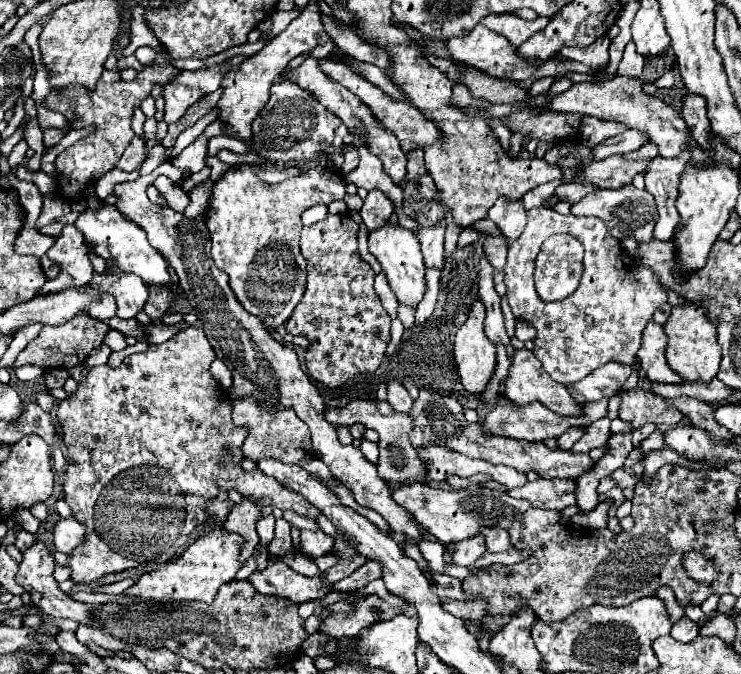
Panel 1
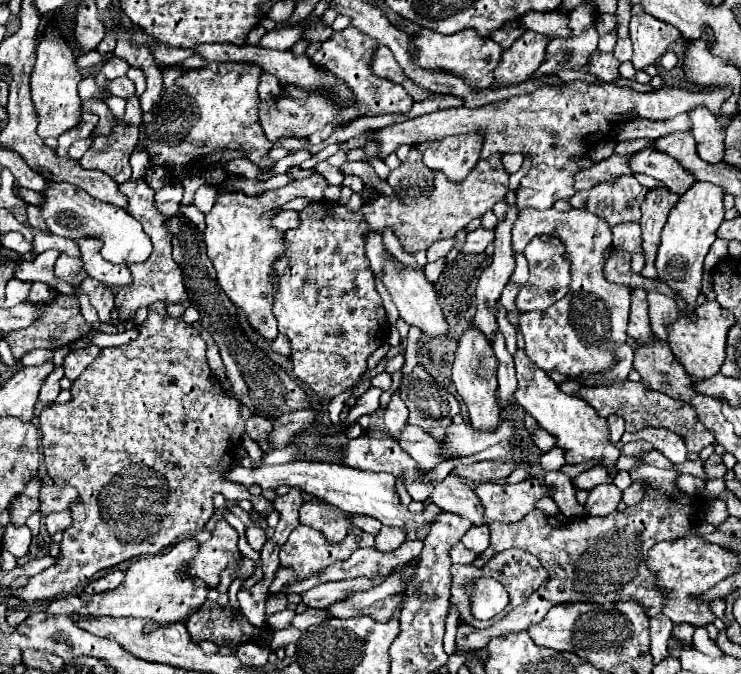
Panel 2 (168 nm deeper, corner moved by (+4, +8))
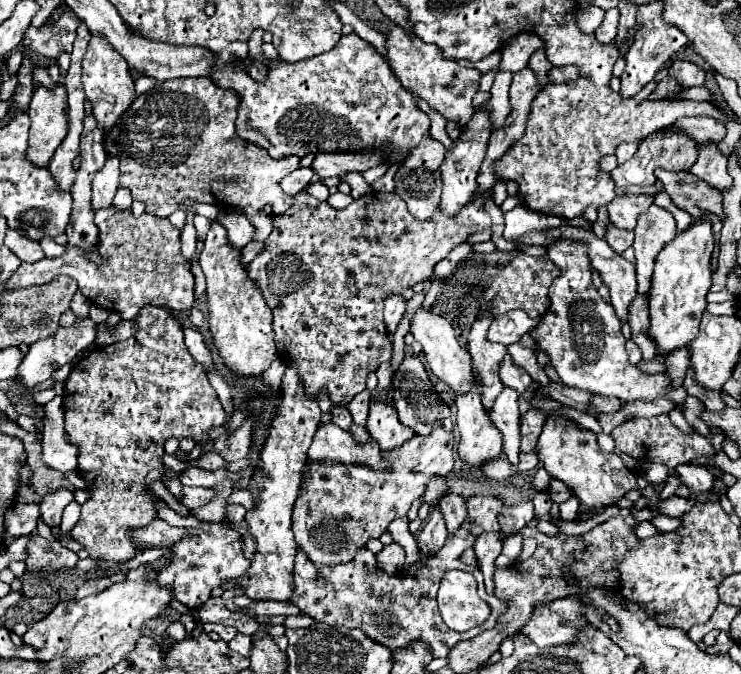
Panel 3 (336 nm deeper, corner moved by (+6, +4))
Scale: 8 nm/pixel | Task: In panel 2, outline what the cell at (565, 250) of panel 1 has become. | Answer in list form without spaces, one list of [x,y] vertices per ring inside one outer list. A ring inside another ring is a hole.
[[[536,236],[526,246],[524,256],[530,264],[530,280],[516,296],[518,310],[532,312],[532,310],[542,310],[552,306],[556,300],[560,300],[568,292],[568,284],[570,284],[570,262],[564,256],[564,244],[558,238]]]

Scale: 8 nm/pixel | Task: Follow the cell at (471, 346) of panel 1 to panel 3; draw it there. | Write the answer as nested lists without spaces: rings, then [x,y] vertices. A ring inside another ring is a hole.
[[[472,380],[470,392],[456,394],[460,446],[458,452],[470,466],[480,466],[490,458],[498,458],[502,450],[502,434],[494,428],[488,410],[482,404],[482,382]]]

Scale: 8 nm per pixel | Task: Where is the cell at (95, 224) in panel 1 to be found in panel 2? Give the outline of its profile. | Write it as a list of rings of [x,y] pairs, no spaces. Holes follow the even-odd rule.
[[[50,182],[46,192],[42,192],[42,196],[44,196],[44,202],[40,204],[42,218],[46,220],[46,226],[52,234],[72,238],[72,240],[96,236],[104,242],[102,256],[116,264],[146,262],[146,258],[150,256],[152,242],[150,242],[148,234],[142,230],[140,222],[136,222],[132,216],[128,216],[118,206],[94,200],[84,190],[68,186],[68,184],[60,184],[60,182],[58,184]]]

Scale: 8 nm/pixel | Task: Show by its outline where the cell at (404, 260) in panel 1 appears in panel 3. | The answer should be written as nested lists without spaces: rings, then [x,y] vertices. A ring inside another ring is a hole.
[[[420,306],[414,312],[412,320],[410,320],[410,332],[422,344],[424,356],[426,356],[426,362],[428,362],[428,368],[438,378],[442,378],[446,384],[450,384],[452,392],[458,394],[458,392],[470,390],[470,382],[472,382],[472,358],[468,354],[468,350],[464,350],[458,344],[458,340],[454,336],[454,328],[448,324],[448,320],[444,320],[438,314],[434,314],[430,308]]]

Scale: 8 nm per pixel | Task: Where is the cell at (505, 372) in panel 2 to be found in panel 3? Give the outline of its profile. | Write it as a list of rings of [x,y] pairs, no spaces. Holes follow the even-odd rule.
[[[504,386],[500,396],[496,398],[490,418],[500,428],[504,436],[504,452],[512,464],[518,462],[520,454],[520,410],[518,410],[518,394],[514,388]]]

